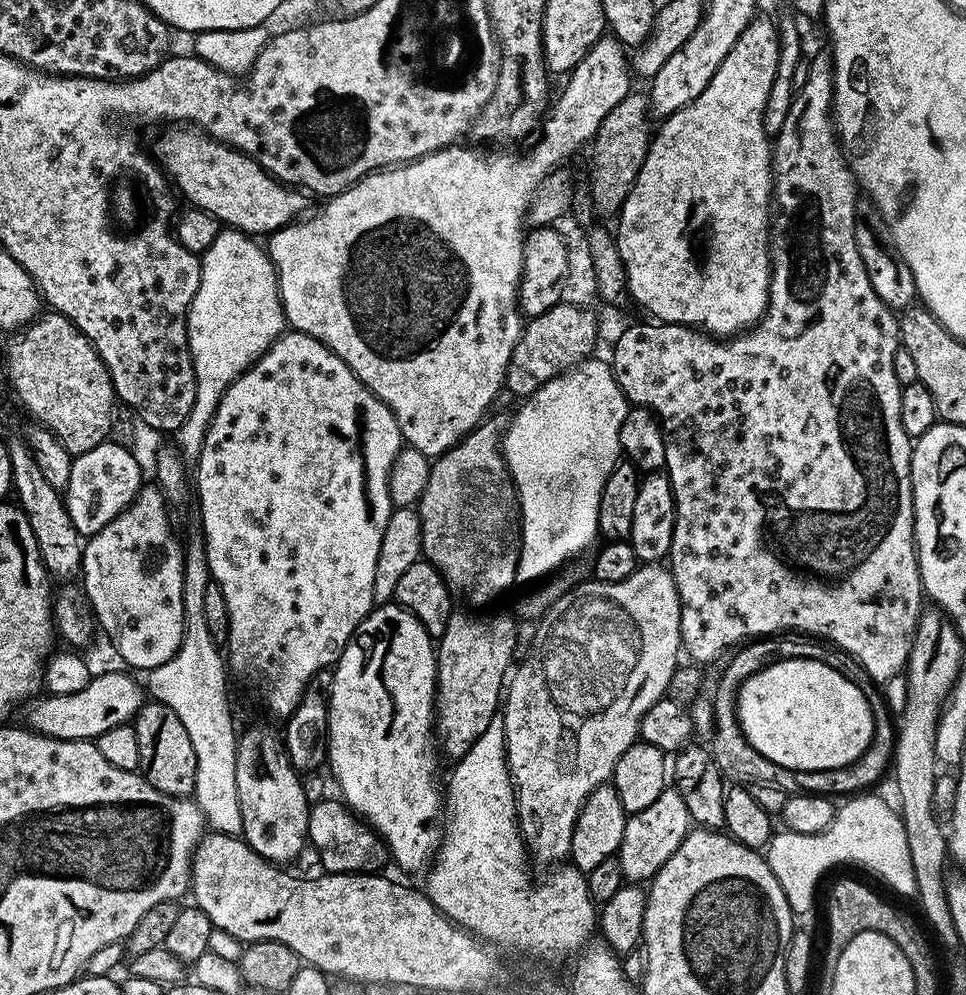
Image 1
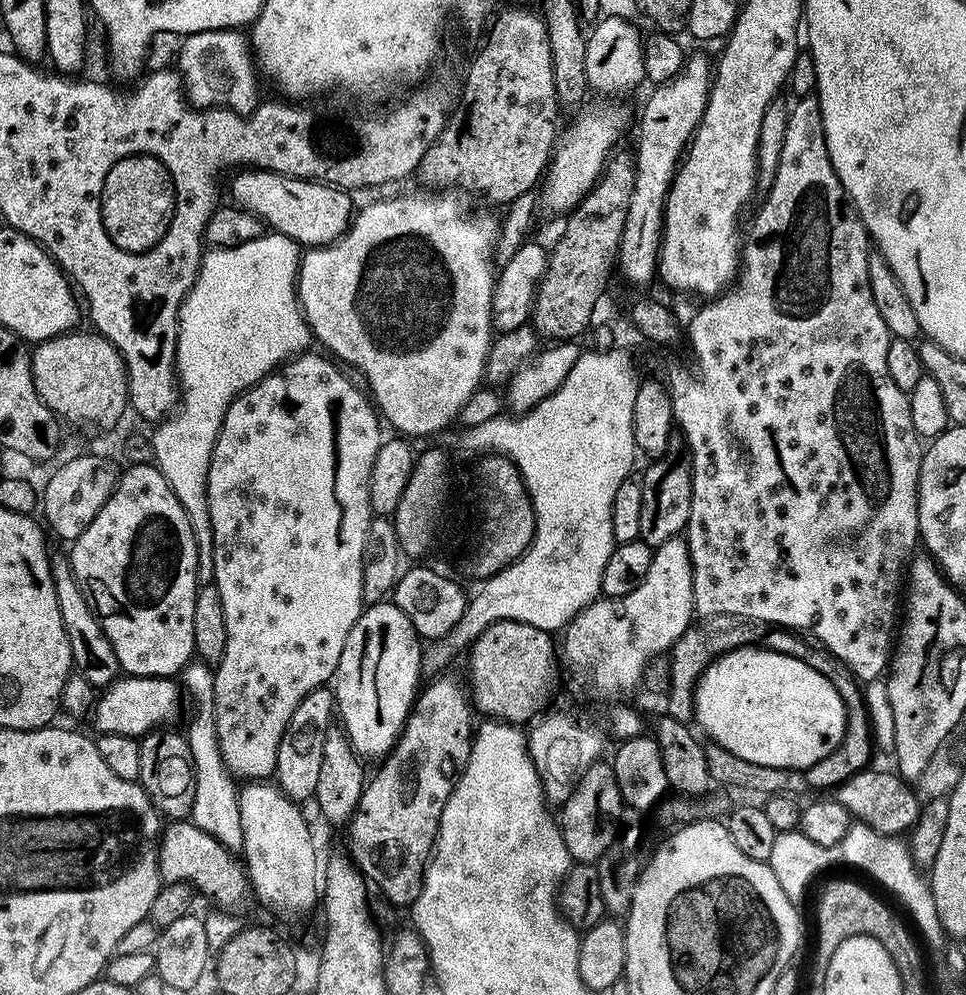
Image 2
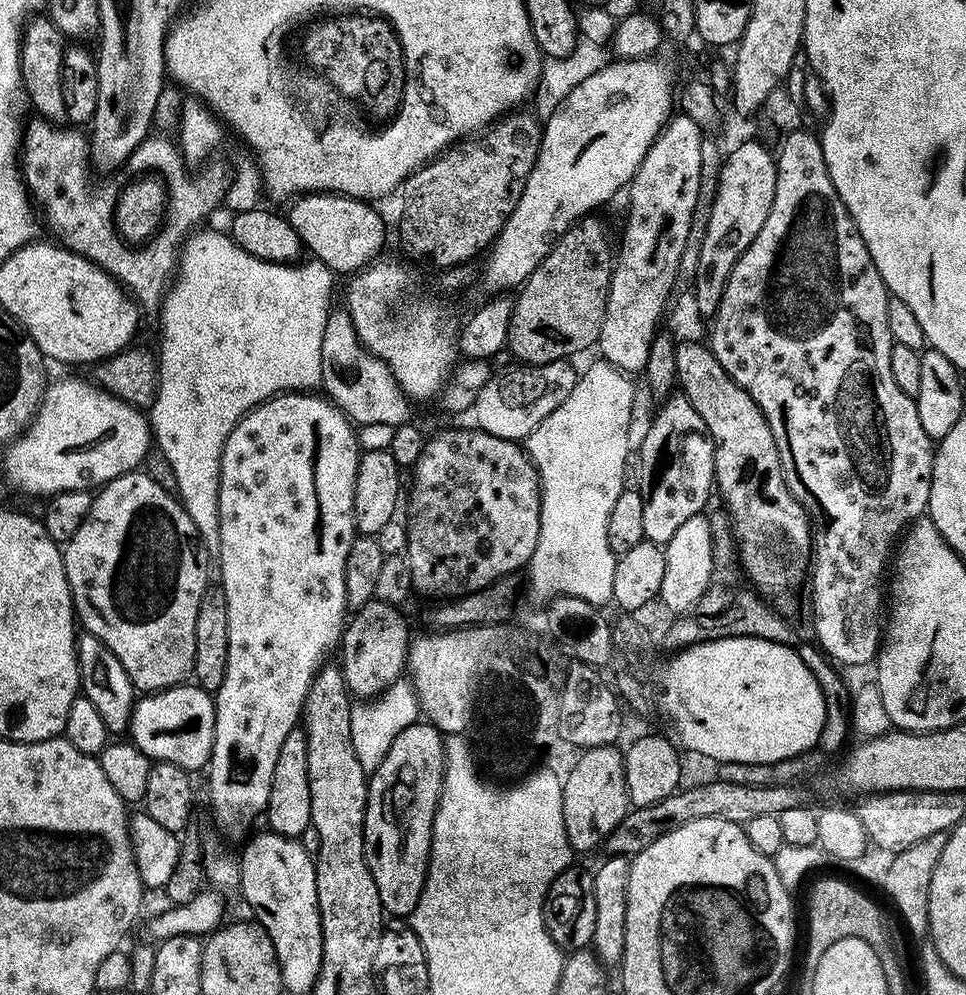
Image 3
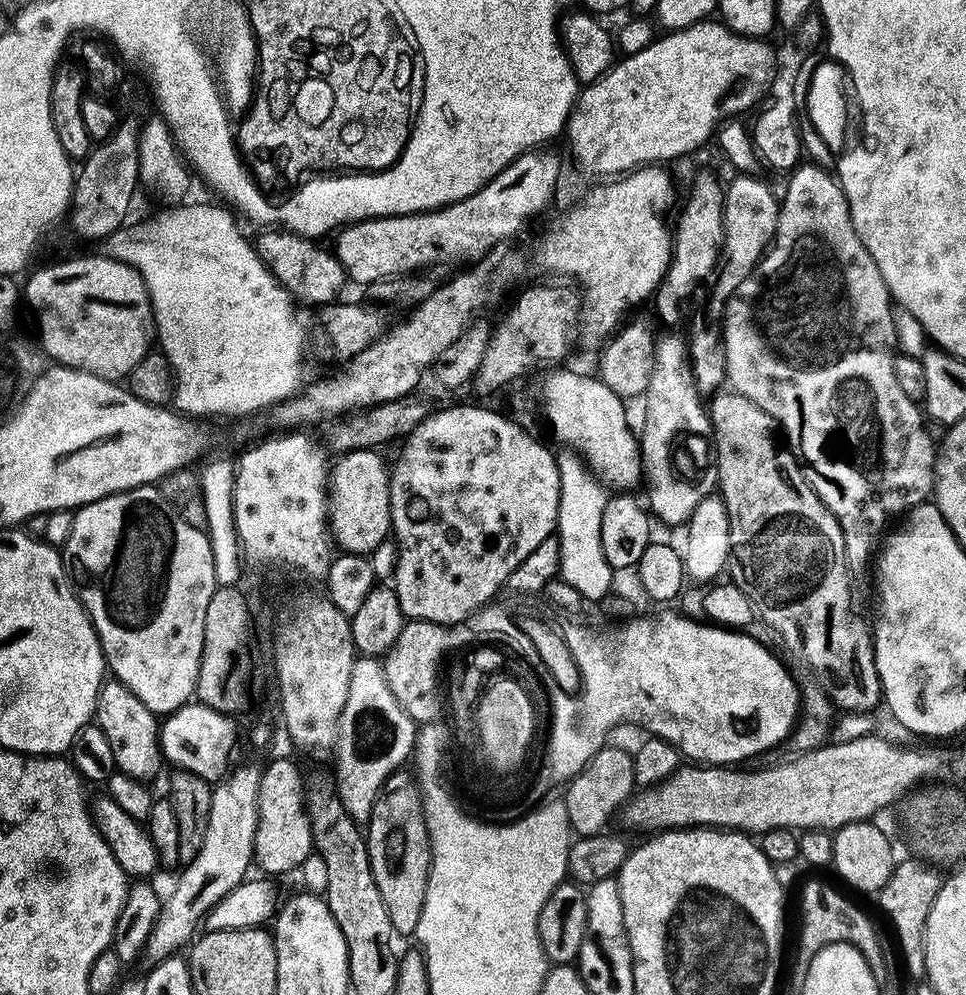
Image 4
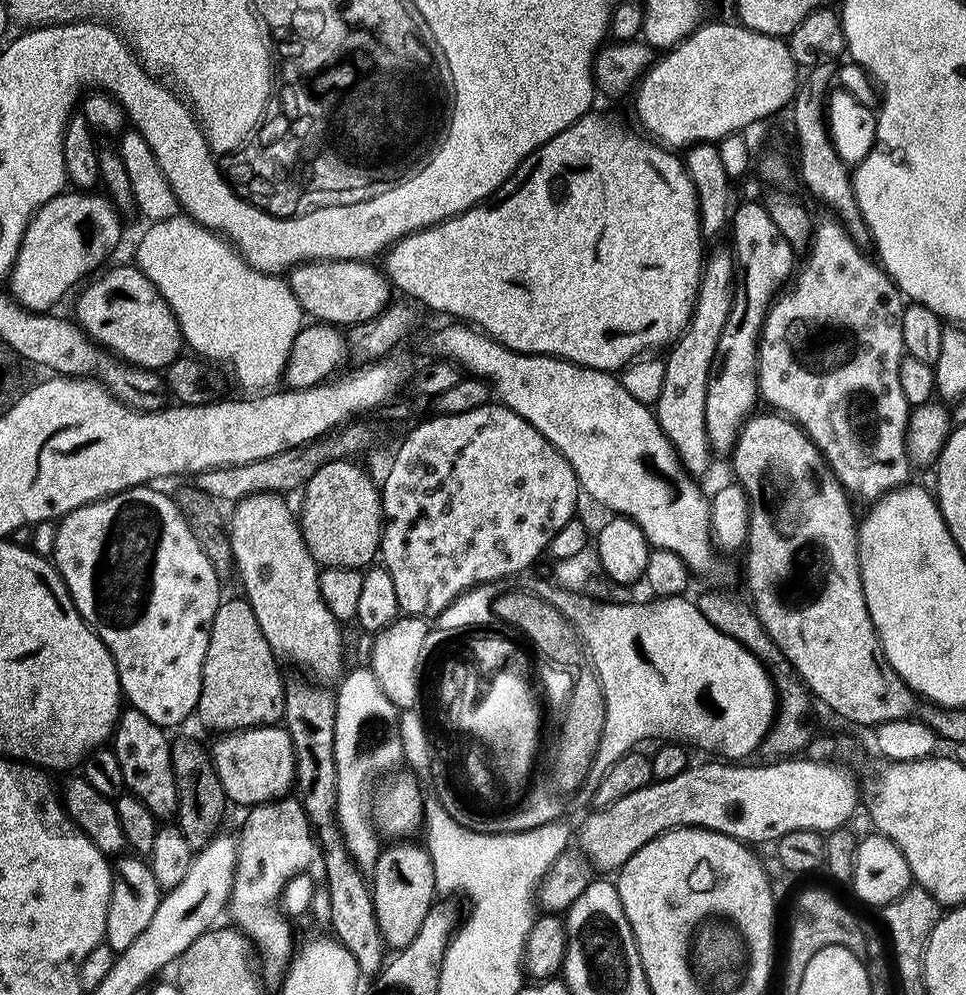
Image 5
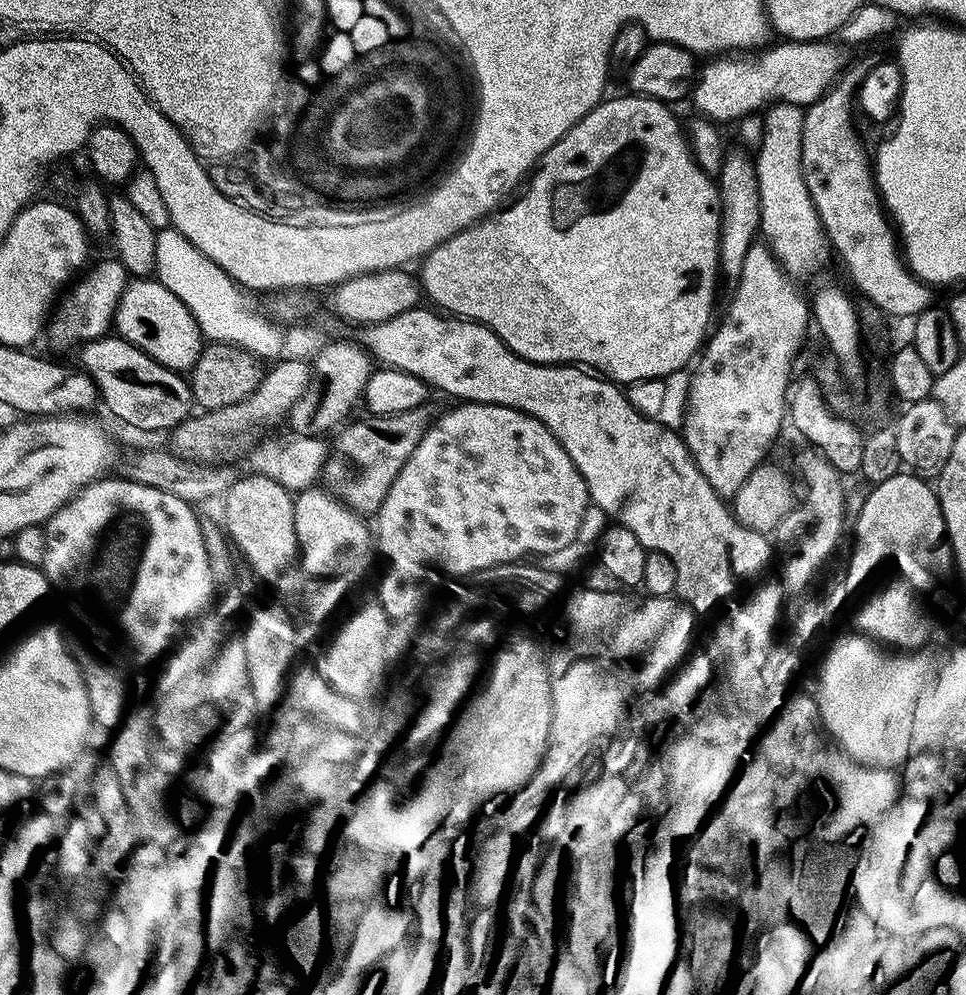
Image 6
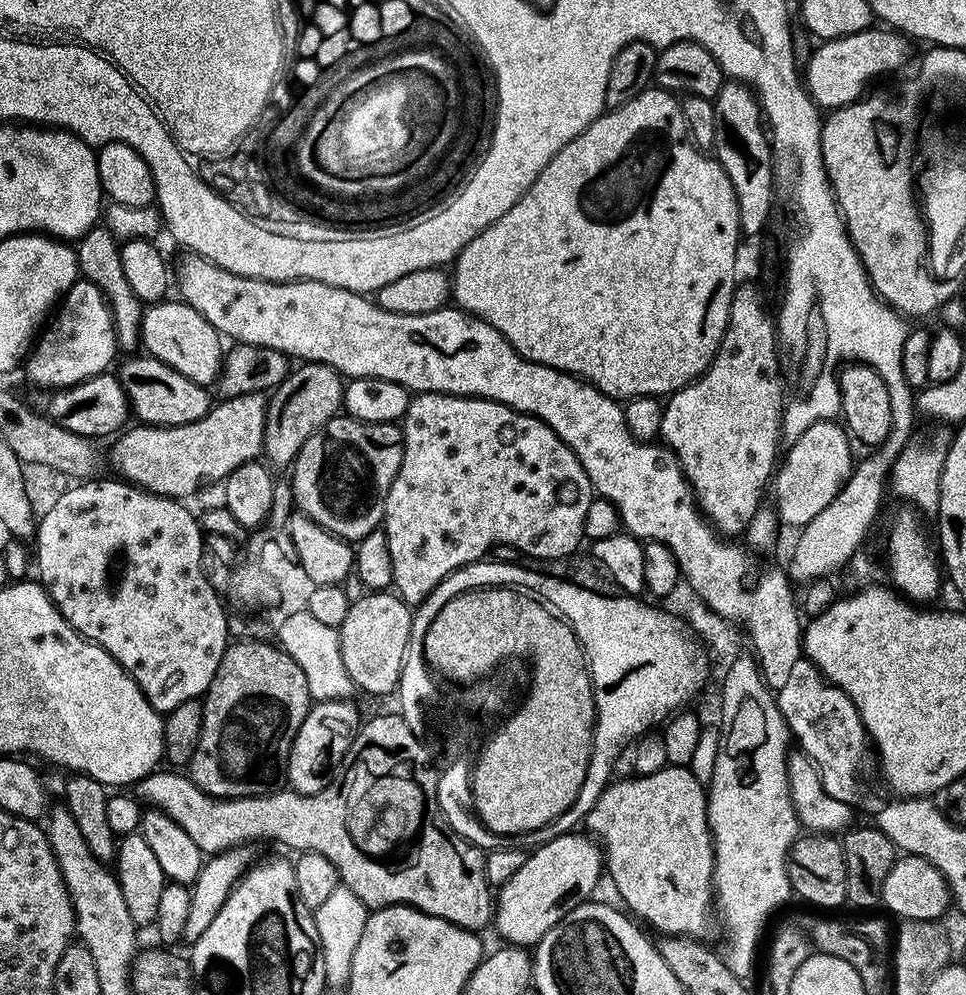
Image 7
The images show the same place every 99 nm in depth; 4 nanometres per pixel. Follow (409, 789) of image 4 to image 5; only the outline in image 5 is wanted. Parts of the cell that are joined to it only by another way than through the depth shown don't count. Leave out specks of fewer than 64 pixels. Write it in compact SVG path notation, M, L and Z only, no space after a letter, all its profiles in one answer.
M392 842L392 844L381 851L380 857L376 859L376 867L370 873L370 887L372 889L372 901L374 902L374 914L378 920L378 930L385 945L389 949L399 950L405 948L418 934L426 914L431 910L434 899L437 897L436 879L434 878L434 866L428 853L427 847L420 848L416 842Z

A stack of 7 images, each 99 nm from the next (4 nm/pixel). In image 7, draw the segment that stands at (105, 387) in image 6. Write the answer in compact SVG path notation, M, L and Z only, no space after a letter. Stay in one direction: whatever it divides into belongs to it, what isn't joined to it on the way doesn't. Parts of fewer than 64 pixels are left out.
M136 354L126 359L124 365L118 369L120 384L128 395L131 411L141 425L182 426L190 422L198 422L213 407L214 400L208 397L209 389L203 384L195 384L186 374L178 374L170 366L166 366L161 360L155 360L147 354Z

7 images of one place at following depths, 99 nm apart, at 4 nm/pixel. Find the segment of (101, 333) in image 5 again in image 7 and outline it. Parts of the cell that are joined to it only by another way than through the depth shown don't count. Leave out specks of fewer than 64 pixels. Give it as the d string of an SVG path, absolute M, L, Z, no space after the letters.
M165 299L143 309L140 326L143 351L155 360L161 360L166 366L178 370L178 374L186 374L186 378L190 378L195 384L215 385L226 355L225 349L220 349L221 333L210 322L206 322L206 318L198 314L198 310L179 299L172 299Z

